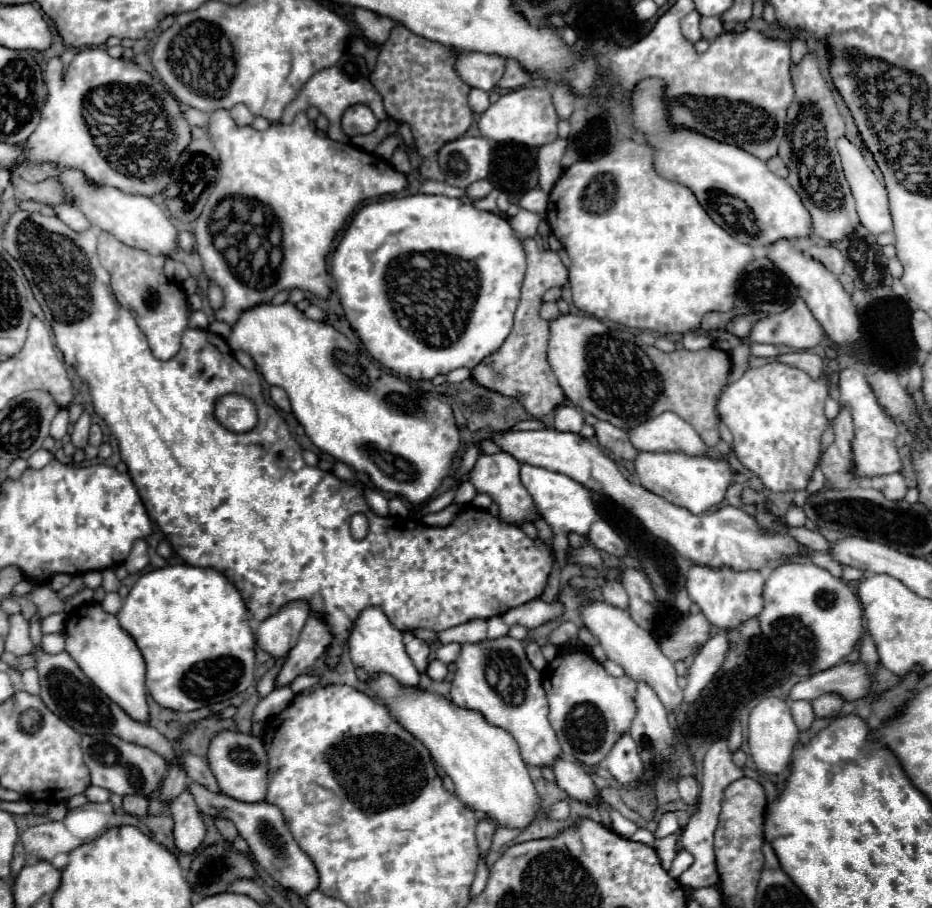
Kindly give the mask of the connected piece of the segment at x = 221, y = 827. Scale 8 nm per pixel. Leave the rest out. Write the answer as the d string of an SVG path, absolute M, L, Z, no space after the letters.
M213 816L213 822L215 822L217 830L221 832L221 836L223 836L227 842L233 842L233 838L237 836L237 830L235 830L233 822L227 820L227 818L223 818L223 816Z

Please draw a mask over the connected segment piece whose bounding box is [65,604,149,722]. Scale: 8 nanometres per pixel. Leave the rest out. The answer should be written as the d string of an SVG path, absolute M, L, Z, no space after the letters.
M83 604L69 614L65 626L65 650L83 670L83 674L113 702L117 702L131 718L147 722L147 690L145 690L145 660L133 636L119 626L115 614L109 614L101 604Z

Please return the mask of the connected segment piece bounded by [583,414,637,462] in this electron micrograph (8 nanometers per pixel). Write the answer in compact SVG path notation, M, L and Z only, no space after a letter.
M583 414L585 424L595 428L595 438L599 442L599 446L603 446L605 450L609 450L615 458L623 458L627 462L631 462L637 456L637 450L633 446L629 446L629 438L627 432L623 432L621 428L615 428L613 424L595 418L593 414Z

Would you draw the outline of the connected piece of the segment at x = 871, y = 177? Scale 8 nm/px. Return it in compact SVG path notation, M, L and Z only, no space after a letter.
M845 136L837 138L837 152L841 156L841 164L843 164L843 172L847 176L847 182L851 186L851 192L855 196L857 202L857 212L859 212L859 220L861 224L873 234L879 236L883 232L891 232L893 224L891 224L891 214L889 214L889 206L887 206L887 190L883 186L883 182L873 174L873 170L867 166L861 150L849 142Z

